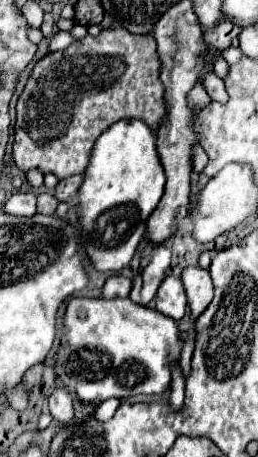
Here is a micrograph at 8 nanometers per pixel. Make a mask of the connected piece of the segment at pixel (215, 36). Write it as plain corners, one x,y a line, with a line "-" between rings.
222,20
222,24
218,24
214,30
204,30
204,40
216,50
226,50
232,44
232,38
236,38
240,32
240,26
232,24
230,20

